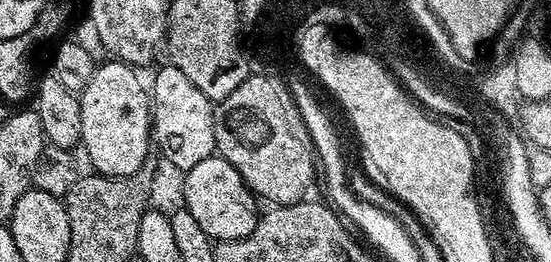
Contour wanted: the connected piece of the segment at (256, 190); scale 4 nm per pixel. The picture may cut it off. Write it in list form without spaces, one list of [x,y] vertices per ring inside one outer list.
[[[251,74],[214,107],[213,121],[217,143],[215,152],[227,162],[231,162],[235,170],[239,170],[243,182],[254,197],[262,201],[270,200],[268,203],[273,206],[296,204],[306,199],[308,192],[305,191],[313,184],[313,168],[315,172],[313,139],[299,114],[297,103],[293,101],[293,94],[289,92],[288,86],[280,76],[268,75]]]

